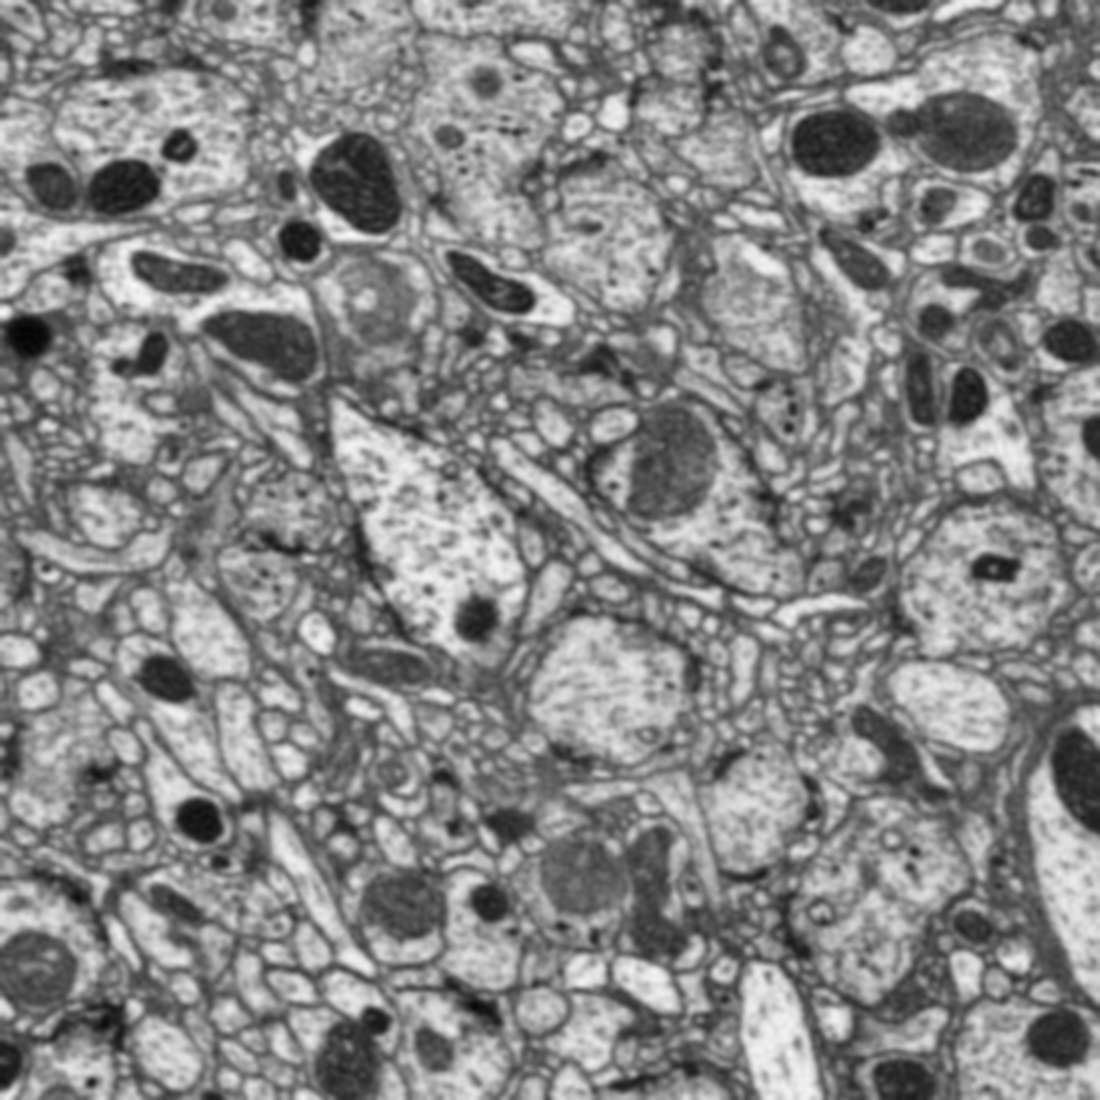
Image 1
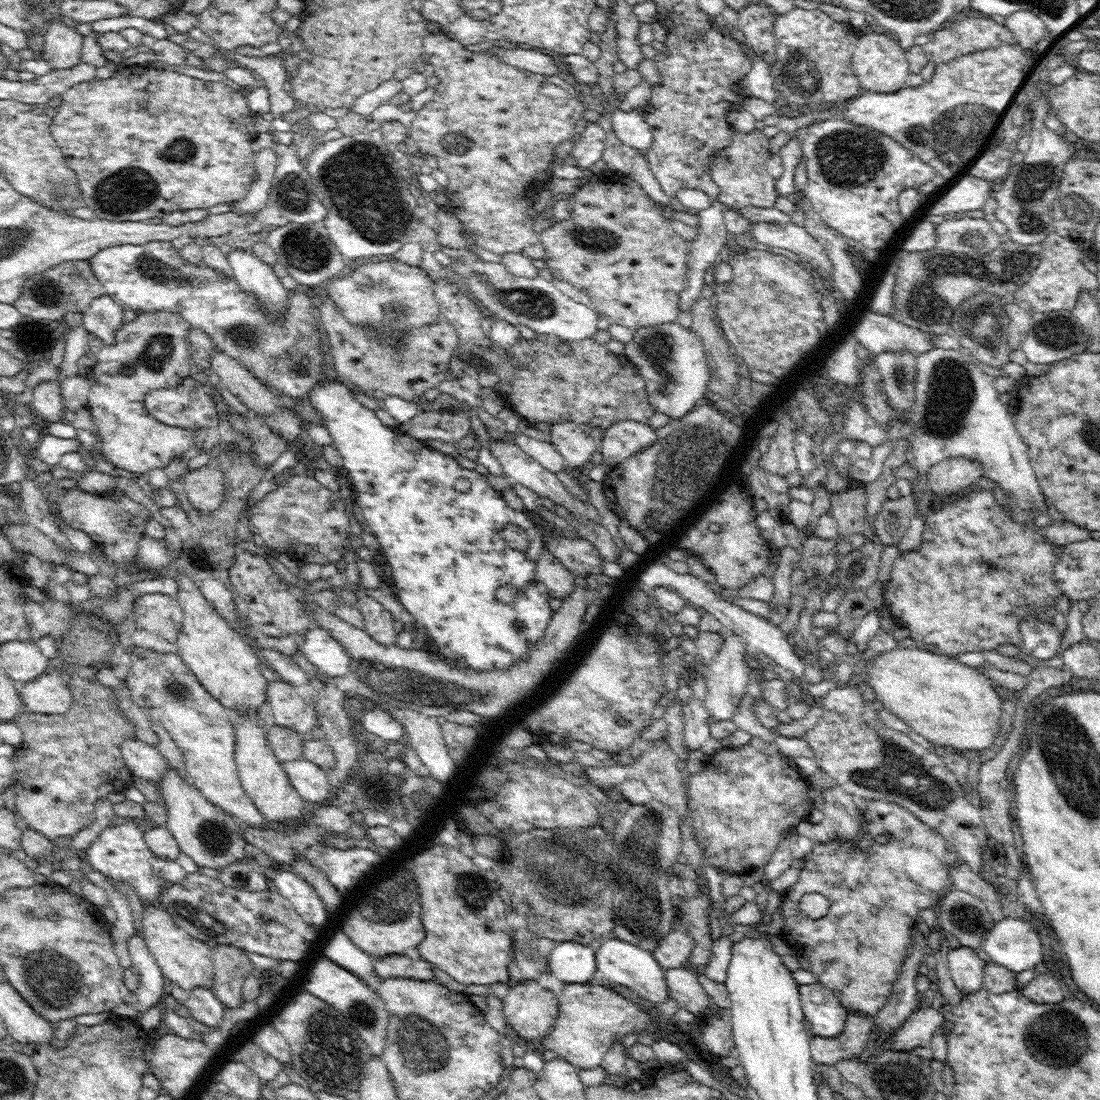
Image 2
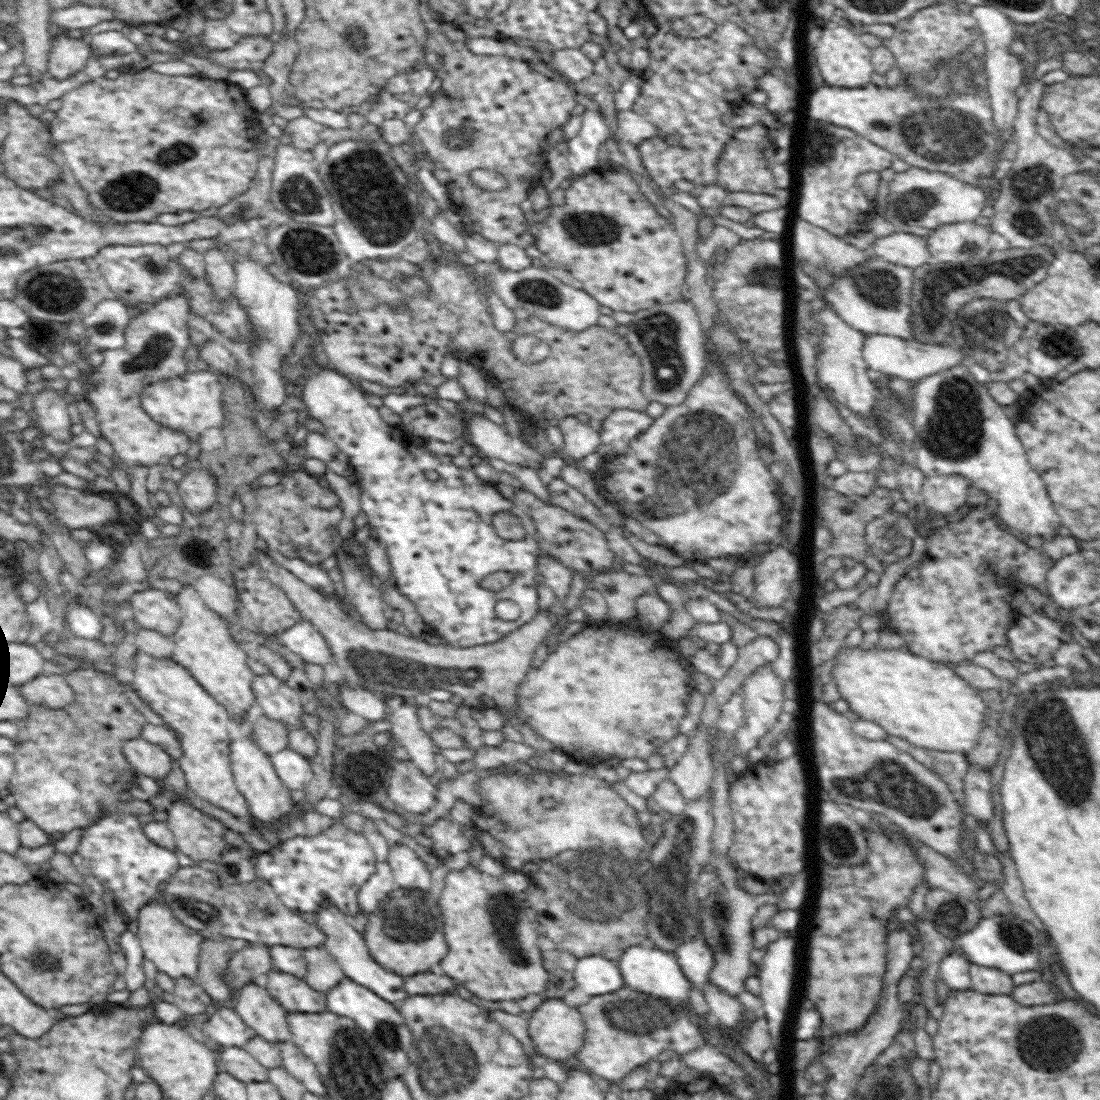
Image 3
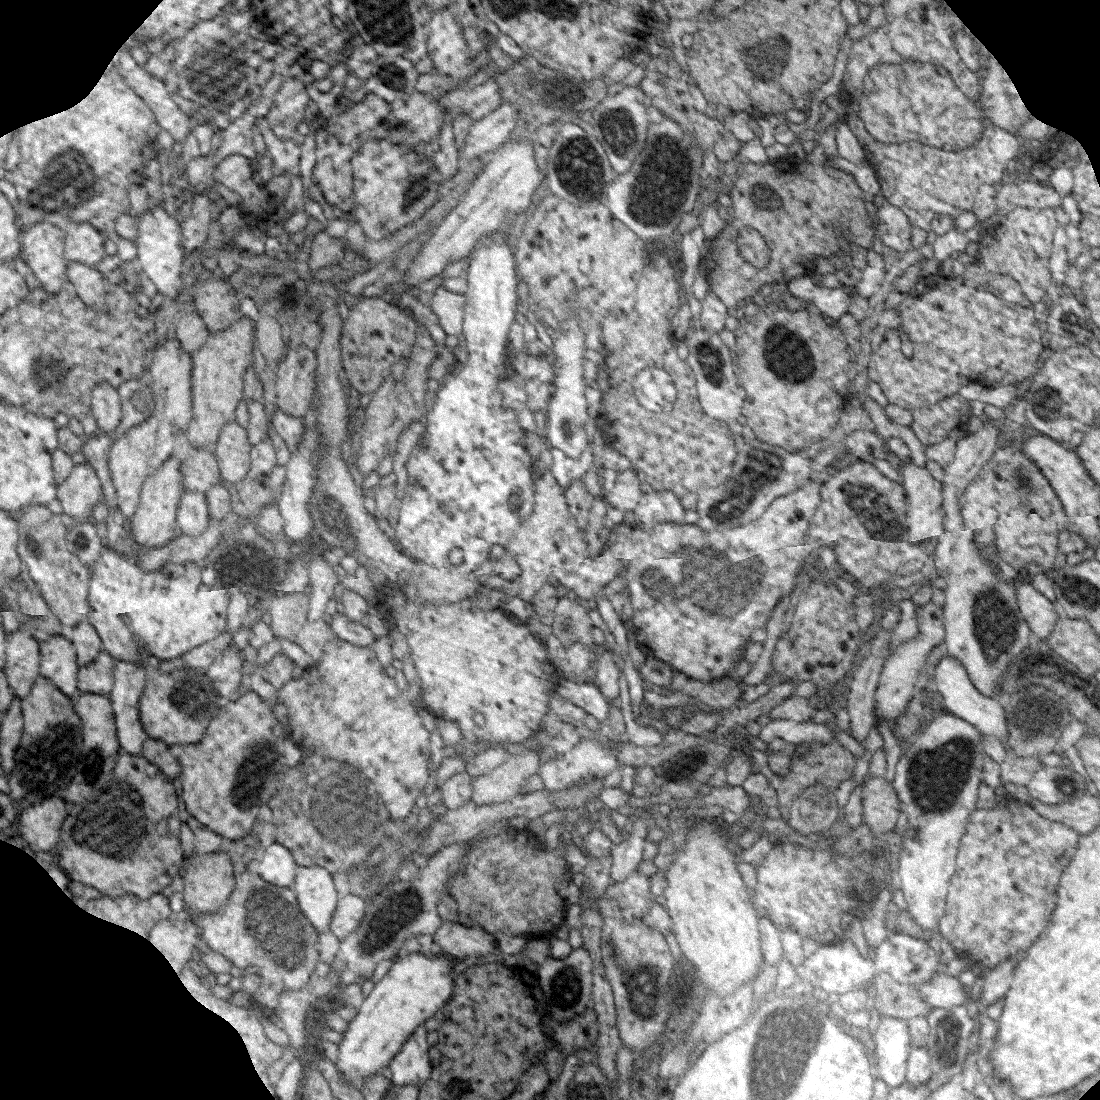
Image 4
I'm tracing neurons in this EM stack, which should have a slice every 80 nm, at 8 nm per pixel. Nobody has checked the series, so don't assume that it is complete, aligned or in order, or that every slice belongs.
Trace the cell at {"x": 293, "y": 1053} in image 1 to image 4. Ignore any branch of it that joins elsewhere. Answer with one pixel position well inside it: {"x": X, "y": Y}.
{"x": 12, "y": 728}

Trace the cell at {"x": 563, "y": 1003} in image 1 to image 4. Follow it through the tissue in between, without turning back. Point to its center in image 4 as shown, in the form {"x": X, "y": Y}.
{"x": 208, "y": 881}

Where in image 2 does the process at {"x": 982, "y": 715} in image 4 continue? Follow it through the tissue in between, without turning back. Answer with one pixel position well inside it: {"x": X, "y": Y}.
{"x": 879, "y": 333}

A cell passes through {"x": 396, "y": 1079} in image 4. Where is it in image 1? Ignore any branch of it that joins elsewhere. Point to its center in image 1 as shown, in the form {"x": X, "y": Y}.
{"x": 835, "y": 1020}

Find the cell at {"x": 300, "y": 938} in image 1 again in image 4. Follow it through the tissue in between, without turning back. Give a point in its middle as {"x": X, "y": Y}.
{"x": 96, "y": 678}

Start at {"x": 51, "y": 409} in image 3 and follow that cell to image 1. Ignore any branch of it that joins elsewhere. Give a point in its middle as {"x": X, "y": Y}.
{"x": 44, "y": 385}

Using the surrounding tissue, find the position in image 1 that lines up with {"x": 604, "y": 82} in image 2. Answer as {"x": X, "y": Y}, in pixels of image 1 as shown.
{"x": 592, "y": 72}

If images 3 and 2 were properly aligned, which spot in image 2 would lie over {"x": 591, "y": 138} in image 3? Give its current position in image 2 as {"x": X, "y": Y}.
{"x": 595, "y": 149}

